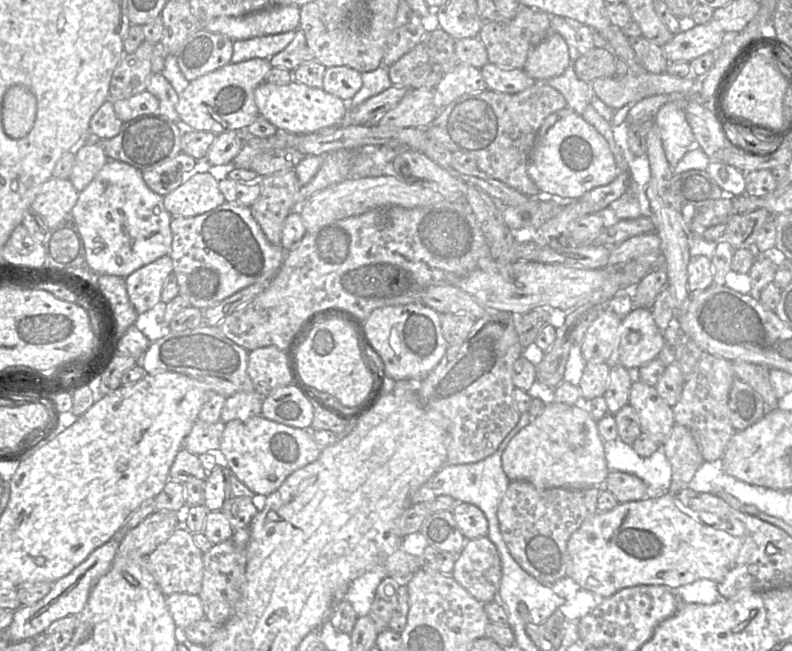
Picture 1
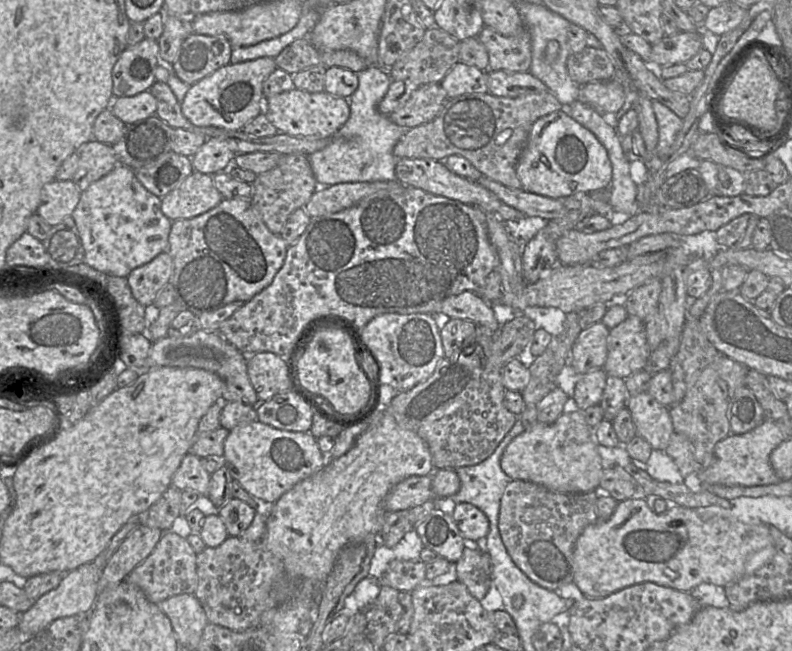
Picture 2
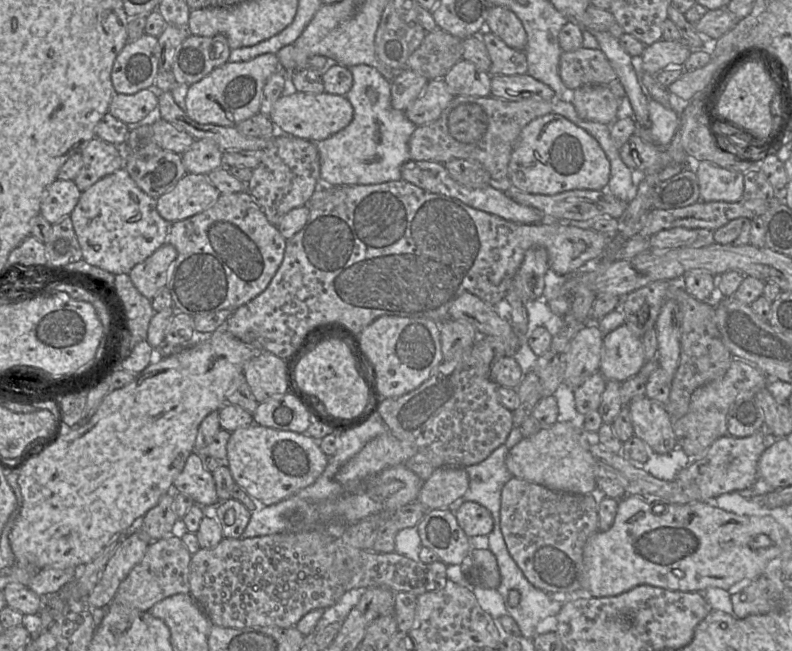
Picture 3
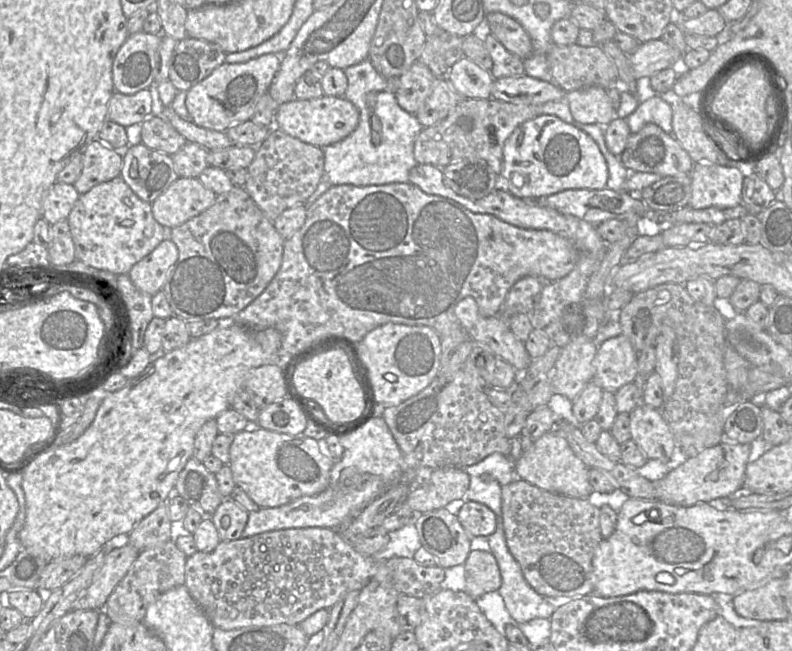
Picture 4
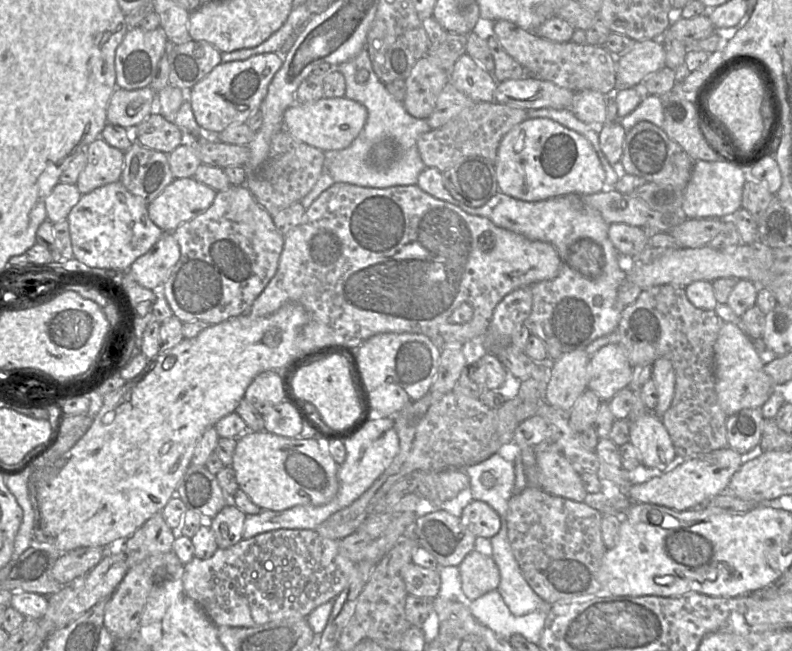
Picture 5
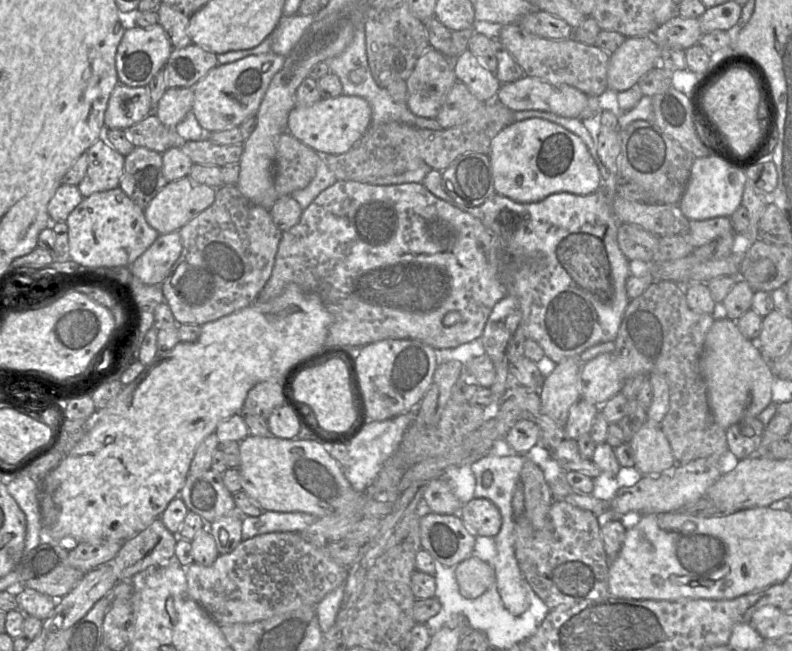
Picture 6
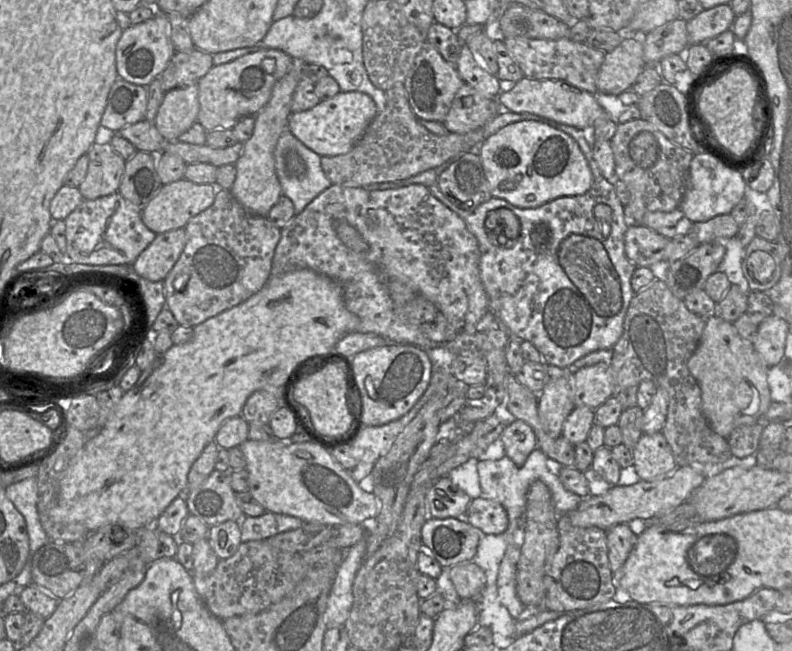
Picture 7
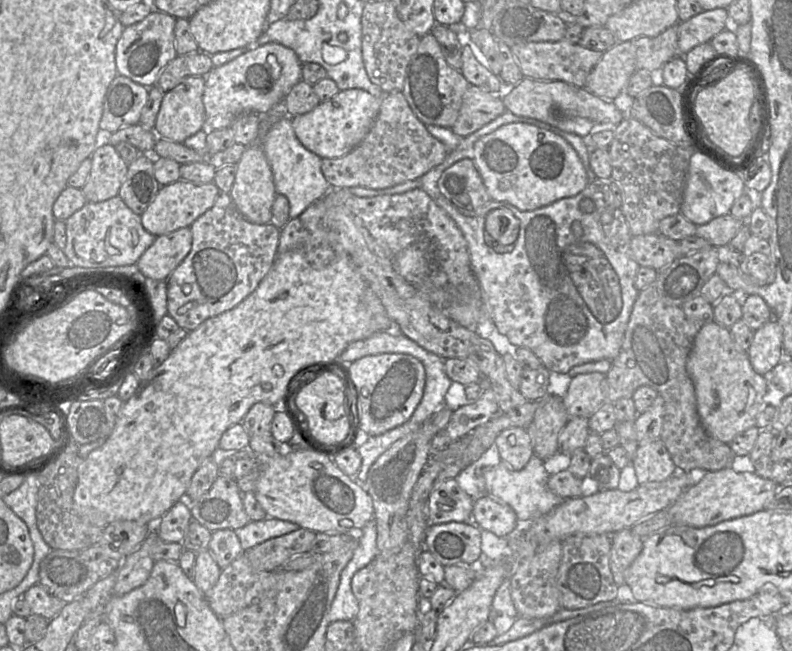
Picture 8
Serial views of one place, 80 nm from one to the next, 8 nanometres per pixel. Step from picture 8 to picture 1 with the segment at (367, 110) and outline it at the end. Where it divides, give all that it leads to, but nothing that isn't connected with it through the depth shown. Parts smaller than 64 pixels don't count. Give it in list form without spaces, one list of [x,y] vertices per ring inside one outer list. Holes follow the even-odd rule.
[[[292,80],[285,85],[260,83],[254,90],[254,101],[258,112],[278,130],[295,134],[309,134],[320,129],[335,127],[348,110],[348,103],[325,92],[322,88],[309,87]]]

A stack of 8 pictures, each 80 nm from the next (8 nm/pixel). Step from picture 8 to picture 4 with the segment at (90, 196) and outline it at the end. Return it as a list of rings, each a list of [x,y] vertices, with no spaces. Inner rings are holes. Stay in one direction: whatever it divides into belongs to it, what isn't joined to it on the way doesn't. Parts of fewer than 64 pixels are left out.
[[[98,138],[93,139],[83,152],[82,172],[73,184],[79,194],[110,181],[121,174],[123,156]]]

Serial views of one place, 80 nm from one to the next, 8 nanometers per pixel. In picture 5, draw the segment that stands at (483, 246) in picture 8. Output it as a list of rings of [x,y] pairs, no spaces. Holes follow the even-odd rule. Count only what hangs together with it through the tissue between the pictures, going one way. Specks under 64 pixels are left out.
[[[426,167],[420,173],[416,184],[428,194],[452,203],[470,215],[485,217],[500,228],[523,235],[530,240],[547,242],[556,249],[562,263],[561,270],[555,278],[531,286],[532,310],[523,323],[530,335],[535,335],[544,342],[551,361],[556,361],[565,353],[585,349],[594,340],[617,329],[623,311],[618,308],[617,294],[620,285],[626,280],[626,272],[620,268],[619,252],[609,239],[610,224],[595,209],[584,205],[581,200],[583,195],[564,195],[542,201],[524,201],[498,191],[485,205],[471,207],[452,197],[443,184],[442,172],[434,167]]]

